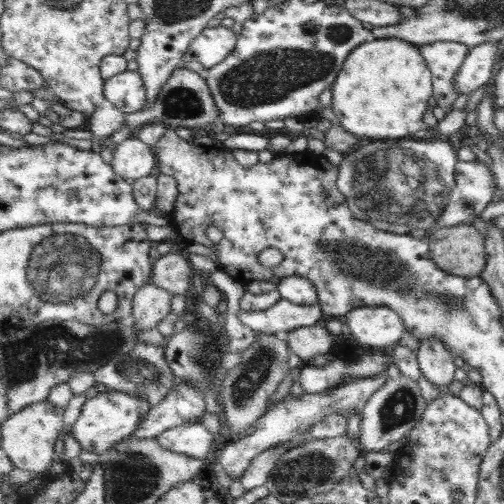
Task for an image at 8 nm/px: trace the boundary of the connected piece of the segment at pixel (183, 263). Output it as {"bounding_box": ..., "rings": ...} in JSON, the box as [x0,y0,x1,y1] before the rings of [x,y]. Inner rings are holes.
{"bounding_box":[151,248,190,295],"rings":[[[173,248],[155,260],[151,282],[177,295],[184,295],[189,286],[190,264],[182,248]]]}

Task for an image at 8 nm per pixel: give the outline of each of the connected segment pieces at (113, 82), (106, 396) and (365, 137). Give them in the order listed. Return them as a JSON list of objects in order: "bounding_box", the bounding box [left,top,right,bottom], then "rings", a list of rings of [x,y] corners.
[{"bounding_box":[104,71,147,113],"rings":[[[125,71],[106,79],[104,84],[105,98],[123,112],[135,113],[143,110],[147,104],[146,82],[140,72]]]},{"bounding_box":[70,388,151,456],"rings":[[[109,388],[93,398],[86,399],[70,435],[75,437],[83,450],[99,456],[108,455],[109,450],[113,450],[140,428],[140,424],[148,416],[151,407],[149,400],[143,397]]]},{"bounding_box":[330,38,432,142],"rings":[[[385,38],[385,40],[374,39],[353,47],[345,57],[330,90],[330,107],[336,116],[336,124],[341,125],[343,130],[353,133],[362,142],[413,136],[418,130],[428,129],[422,121],[422,114],[427,111],[427,100],[432,96],[430,72],[424,58],[419,54],[419,49],[409,42],[397,38]]]}]

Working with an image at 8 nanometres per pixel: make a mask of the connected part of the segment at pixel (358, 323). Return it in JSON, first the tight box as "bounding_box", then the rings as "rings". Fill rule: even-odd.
{"bounding_box":[341,307,406,349],"rings":[[[387,307],[353,308],[341,319],[351,336],[367,349],[396,344],[406,331],[399,315]]]}

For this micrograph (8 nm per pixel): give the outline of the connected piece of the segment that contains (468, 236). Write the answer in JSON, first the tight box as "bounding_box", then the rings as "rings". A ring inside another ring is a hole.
{"bounding_box":[428,222,484,277],"rings":[[[471,222],[441,227],[429,236],[428,255],[443,272],[477,277],[484,267],[484,236]]]}

